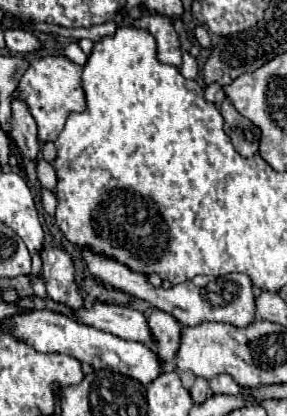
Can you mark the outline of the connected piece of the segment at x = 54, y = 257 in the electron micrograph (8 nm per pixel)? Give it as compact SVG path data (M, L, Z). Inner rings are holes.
M47 247L41 251L41 277L51 299L69 303L69 307L81 307L83 299L75 285L73 261L63 249Z

